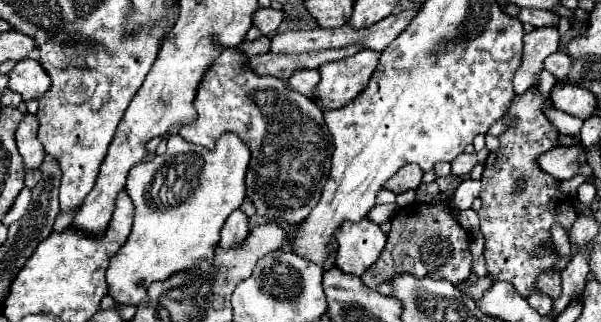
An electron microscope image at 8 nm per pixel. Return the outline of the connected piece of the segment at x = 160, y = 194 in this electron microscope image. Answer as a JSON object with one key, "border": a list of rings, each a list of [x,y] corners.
{"border":[[[172,135],[162,155],[130,169],[124,191],[134,203],[134,225],[106,271],[108,295],[116,303],[148,305],[150,297],[146,291],[154,281],[166,281],[174,273],[198,267],[200,261],[214,259],[222,225],[244,201],[248,161],[250,149],[238,135],[222,135],[214,151]]]}

